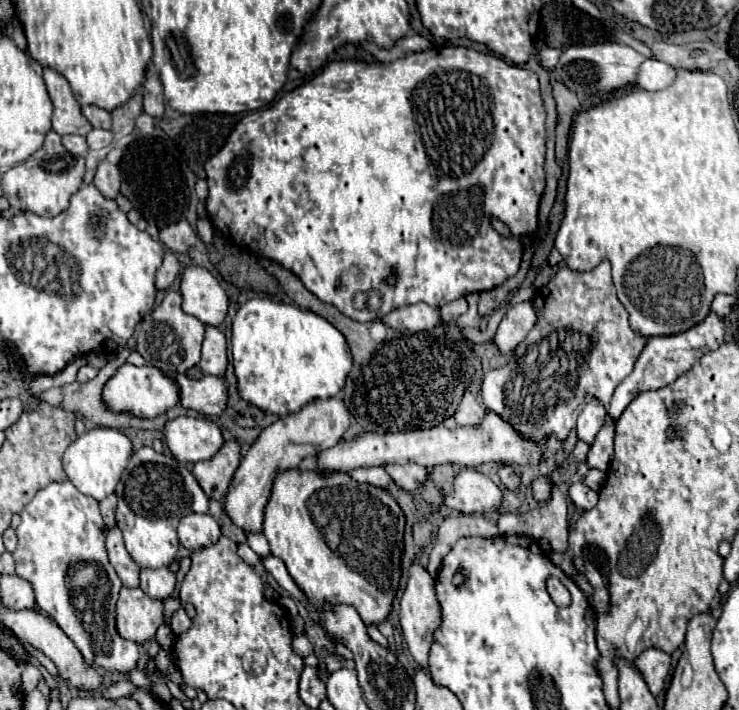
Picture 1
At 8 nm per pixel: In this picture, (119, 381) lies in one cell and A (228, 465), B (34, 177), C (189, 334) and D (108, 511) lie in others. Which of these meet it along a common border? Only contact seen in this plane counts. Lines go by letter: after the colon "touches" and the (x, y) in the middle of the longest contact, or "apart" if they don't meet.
A: apart
B: apart
C: touches (157, 367)
D: apart

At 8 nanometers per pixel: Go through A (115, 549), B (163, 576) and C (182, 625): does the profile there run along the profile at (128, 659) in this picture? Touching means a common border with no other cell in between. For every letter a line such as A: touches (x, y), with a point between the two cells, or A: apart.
A: touches (110, 561)
B: apart
C: apart

